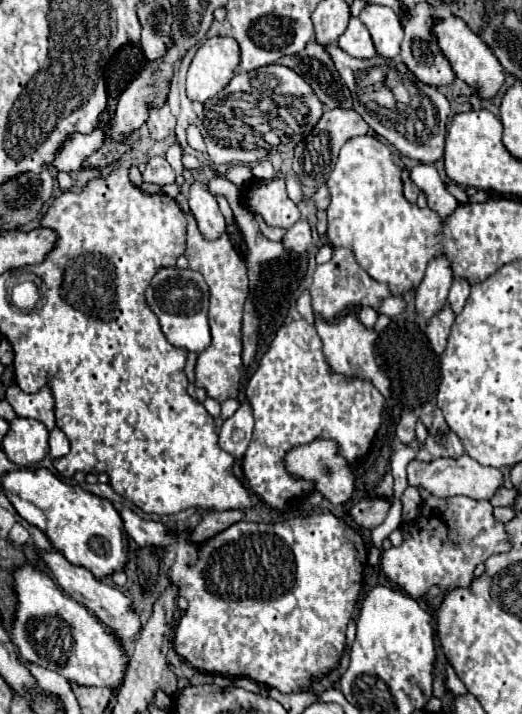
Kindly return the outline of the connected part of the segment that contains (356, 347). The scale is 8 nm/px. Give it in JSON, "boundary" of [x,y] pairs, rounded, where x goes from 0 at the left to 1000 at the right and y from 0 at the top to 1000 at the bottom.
{"boundary":[[[665,437],[661,443],[646,445],[646,448],[623,448],[623,445],[607,445],[603,448],[603,459],[615,471],[615,479],[619,479],[619,493],[626,499],[626,507],[634,510],[638,521],[653,521],[653,524],[669,524],[669,527],[688,527],[695,532],[711,532],[718,538],[718,543],[734,552],[734,555],[745,555],[749,552],[749,535],[745,529],[722,515],[718,510],[718,499],[715,499],[715,483],[718,473],[722,473],[726,465],[734,464],[741,454],[745,454],[745,445],[738,440],[726,440],[722,445],[722,454],[718,459],[699,459],[688,445],[676,440],[676,437]]]}

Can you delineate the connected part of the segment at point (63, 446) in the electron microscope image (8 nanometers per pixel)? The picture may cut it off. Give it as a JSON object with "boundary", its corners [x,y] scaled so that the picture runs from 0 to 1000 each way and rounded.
{"boundary":[[[109,597],[98,602],[94,622],[98,622],[94,636],[98,636],[102,641],[117,641],[117,639],[125,639],[125,636],[132,633],[132,616],[128,616],[128,611],[125,611]]]}

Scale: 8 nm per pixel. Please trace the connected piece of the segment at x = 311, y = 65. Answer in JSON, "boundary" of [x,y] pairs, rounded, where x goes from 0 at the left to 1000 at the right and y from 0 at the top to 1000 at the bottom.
{"boundary":[[[596,56],[577,73],[538,81],[534,90],[546,90],[569,104],[577,104],[600,120],[603,132],[626,151],[676,148],[669,123],[661,120],[661,115],[653,115],[638,84],[630,81],[630,76],[623,76],[623,67],[603,56]]]}

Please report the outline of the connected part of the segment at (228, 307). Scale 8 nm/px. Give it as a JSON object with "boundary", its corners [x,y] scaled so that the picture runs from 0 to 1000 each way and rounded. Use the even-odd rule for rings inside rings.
{"boundary":[[[343,272],[339,277],[343,291],[358,303],[358,350],[354,359],[362,364],[362,375],[385,381],[397,401],[400,401],[400,457],[408,479],[397,490],[389,490],[377,501],[374,513],[374,538],[397,546],[397,555],[412,557],[416,563],[431,563],[439,557],[454,557],[454,543],[462,532],[462,443],[466,426],[473,417],[473,373],[439,339],[435,328],[423,328],[412,336],[393,336],[377,319],[377,308],[358,289],[358,275]]]}

